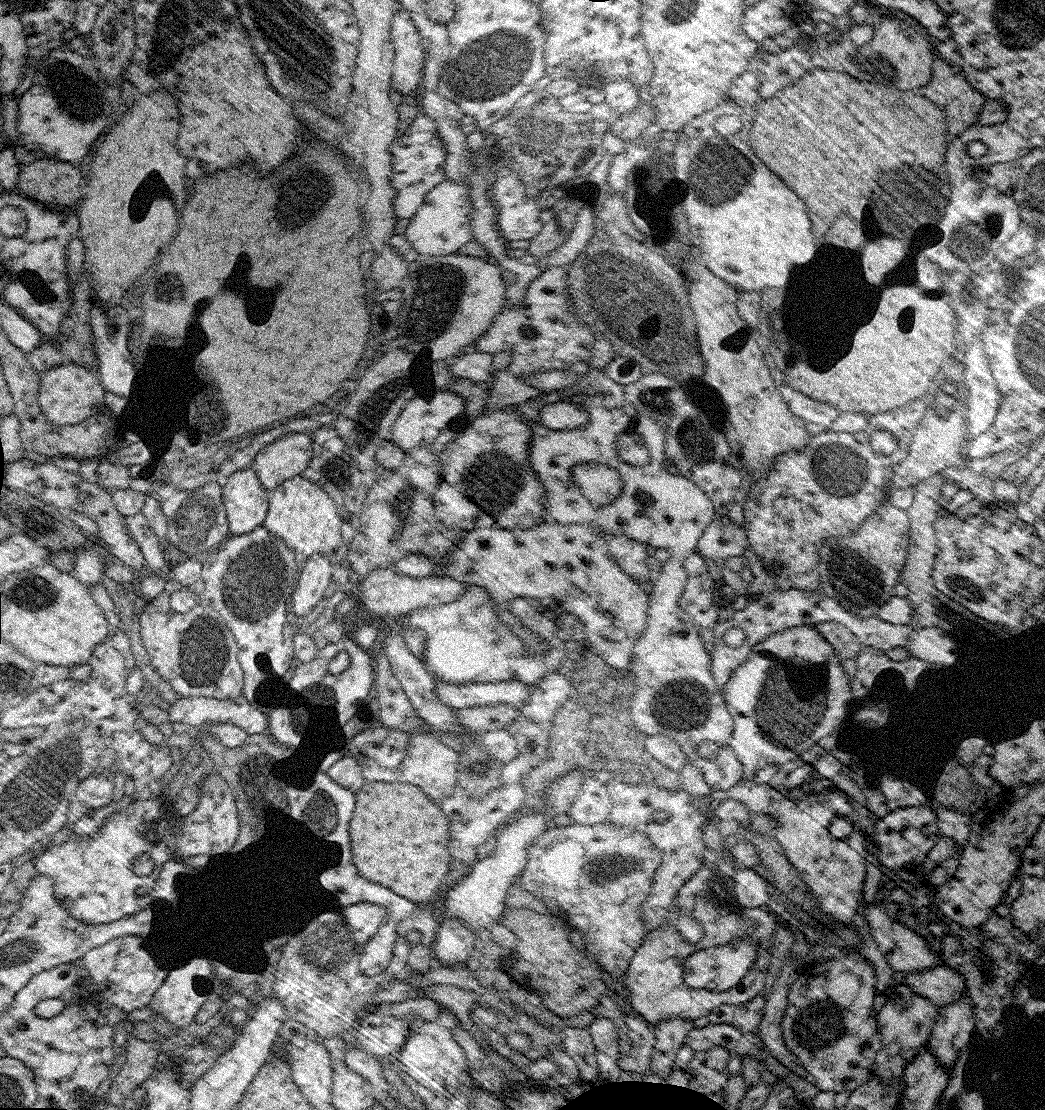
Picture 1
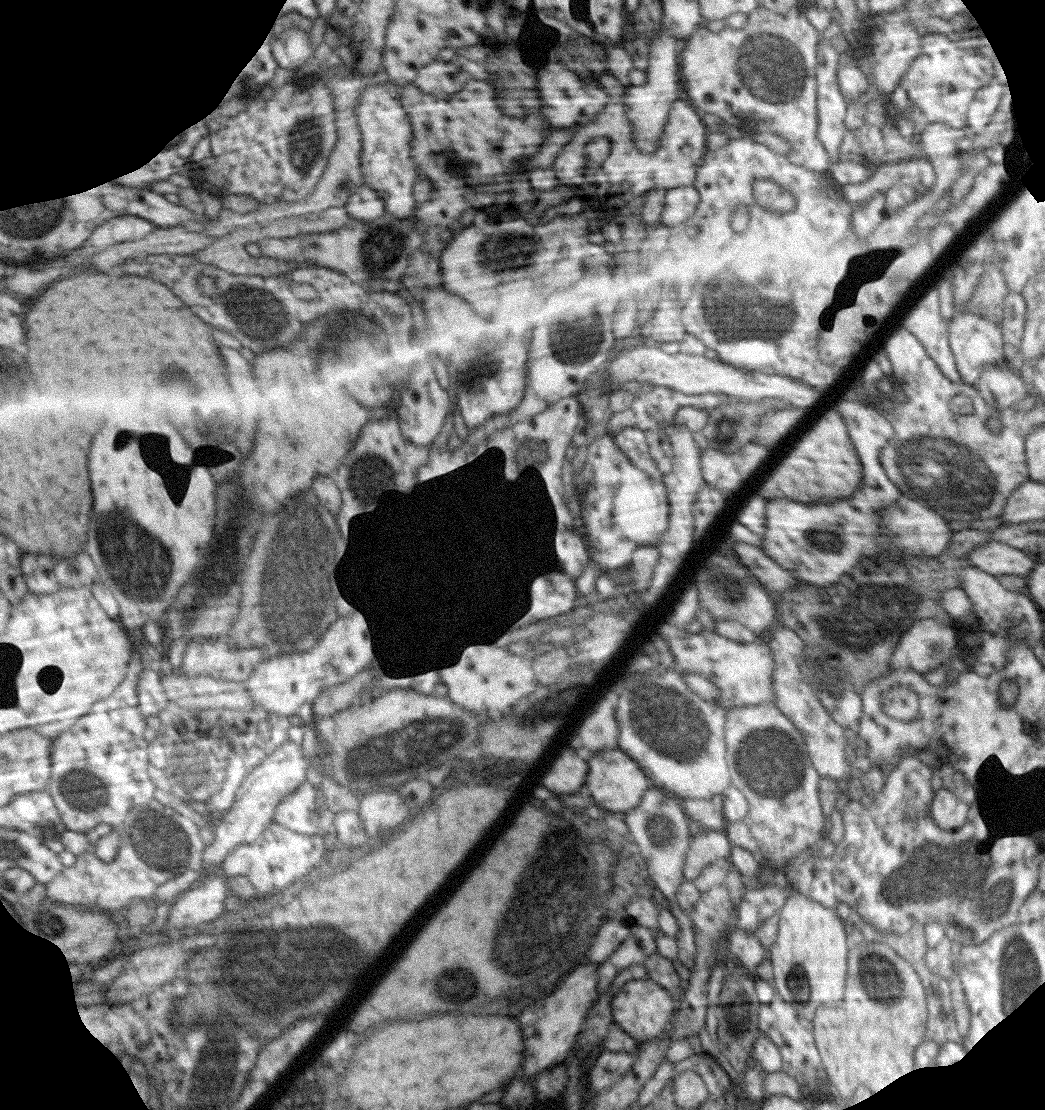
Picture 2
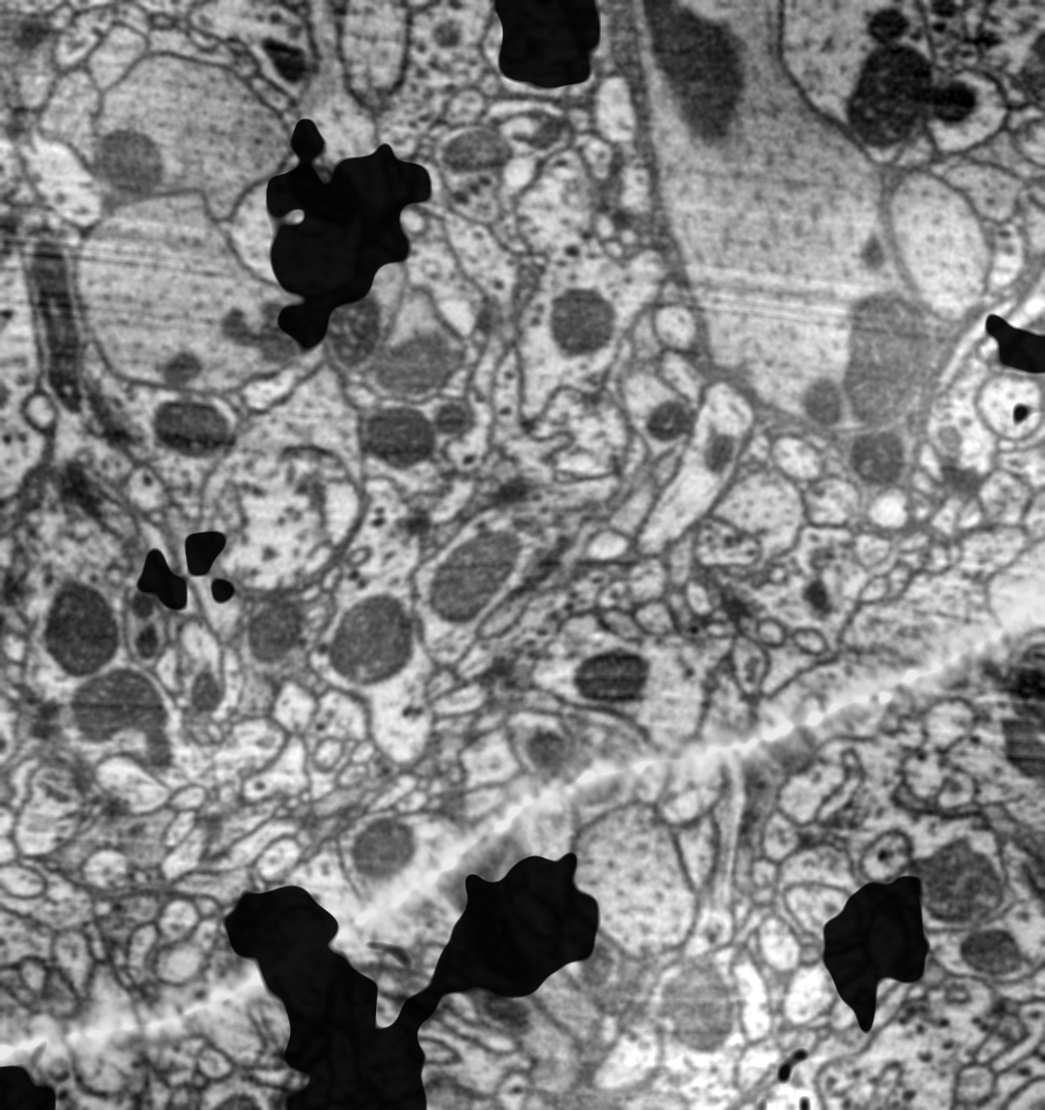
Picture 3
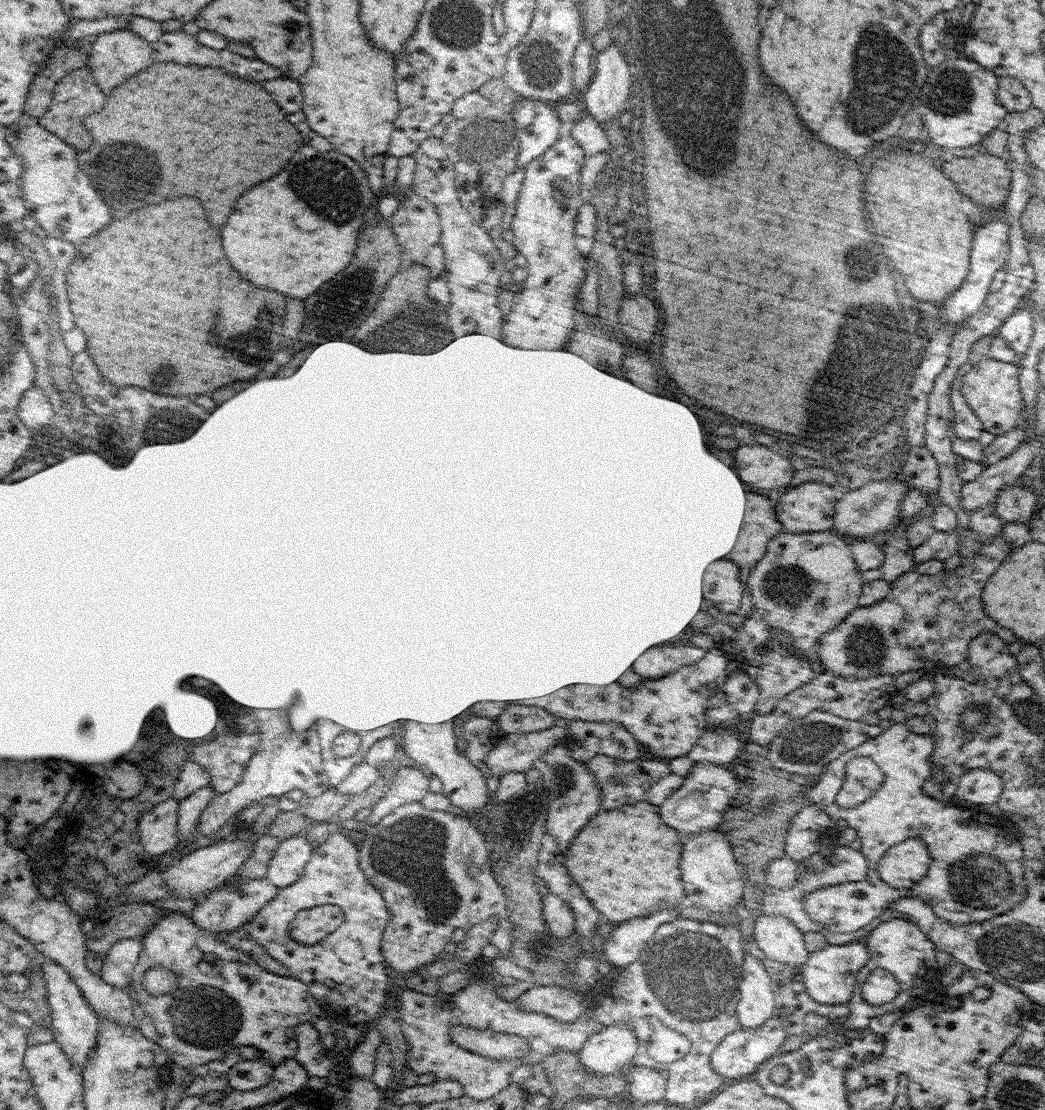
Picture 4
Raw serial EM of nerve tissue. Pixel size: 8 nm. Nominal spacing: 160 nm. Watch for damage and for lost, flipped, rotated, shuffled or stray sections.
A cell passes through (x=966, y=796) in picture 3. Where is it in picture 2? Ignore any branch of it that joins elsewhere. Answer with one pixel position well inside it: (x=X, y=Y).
(x=948, y=810)

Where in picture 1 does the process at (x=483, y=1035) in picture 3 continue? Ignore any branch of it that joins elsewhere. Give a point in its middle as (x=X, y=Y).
(x=317, y=975)

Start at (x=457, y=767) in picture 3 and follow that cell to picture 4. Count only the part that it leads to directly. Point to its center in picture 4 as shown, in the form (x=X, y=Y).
(x=482, y=733)

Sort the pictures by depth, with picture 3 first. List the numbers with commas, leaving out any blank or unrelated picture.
3, 4, 2, 1

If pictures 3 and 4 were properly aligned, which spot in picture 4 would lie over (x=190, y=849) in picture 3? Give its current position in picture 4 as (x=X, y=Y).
(x=183, y=845)

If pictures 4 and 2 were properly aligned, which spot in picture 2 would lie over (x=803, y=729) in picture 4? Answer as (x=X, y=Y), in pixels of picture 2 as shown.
(x=816, y=674)

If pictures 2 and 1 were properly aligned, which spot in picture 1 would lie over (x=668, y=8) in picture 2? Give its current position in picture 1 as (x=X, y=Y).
(x=915, y=961)

